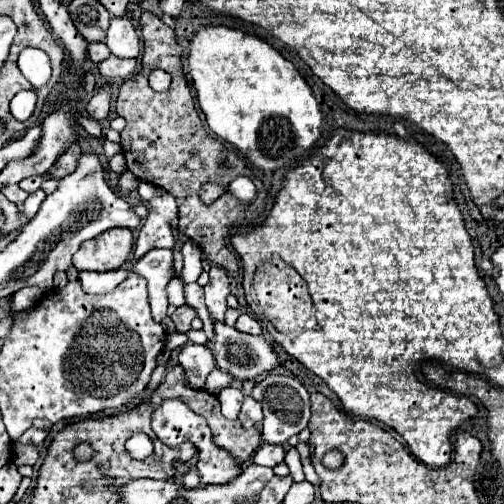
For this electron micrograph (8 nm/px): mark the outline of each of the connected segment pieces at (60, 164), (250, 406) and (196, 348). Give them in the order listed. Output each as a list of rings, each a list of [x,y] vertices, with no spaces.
[[[73,143],[67,153],[63,157],[59,157],[59,161],[53,165],[53,169],[49,171],[53,179],[59,179],[59,177],[65,177],[65,175],[71,175],[77,167],[77,159],[81,157],[81,147],[77,143]]]
[[[245,397],[245,401],[243,401],[243,409],[241,409],[241,419],[253,419],[255,423],[259,423],[259,421],[263,419],[261,403],[255,401],[253,397]]]
[[[187,343],[187,345],[183,345],[183,347],[179,349],[177,359],[179,359],[181,367],[185,369],[185,373],[189,375],[191,387],[193,387],[193,389],[203,389],[207,375],[209,375],[216,366],[211,349],[205,347],[205,345]]]

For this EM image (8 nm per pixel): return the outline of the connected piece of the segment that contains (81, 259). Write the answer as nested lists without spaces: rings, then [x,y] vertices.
[[[112,228],[91,241],[81,243],[73,255],[73,265],[83,271],[111,271],[119,269],[131,255],[133,232],[128,228]]]

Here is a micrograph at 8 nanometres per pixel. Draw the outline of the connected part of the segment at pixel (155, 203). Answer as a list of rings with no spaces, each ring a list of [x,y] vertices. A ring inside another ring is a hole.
[[[143,181],[139,185],[139,195],[147,203],[149,215],[143,227],[139,229],[135,241],[135,259],[143,257],[153,247],[173,249],[175,235],[173,235],[171,219],[177,219],[177,203],[169,193],[163,191],[163,195],[159,195],[155,191],[155,185]]]

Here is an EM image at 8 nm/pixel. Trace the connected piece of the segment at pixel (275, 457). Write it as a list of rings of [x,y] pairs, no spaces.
[[[263,443],[263,445],[255,451],[253,461],[255,461],[257,465],[273,467],[273,465],[277,465],[279,461],[283,461],[283,457],[285,457],[285,451],[283,451],[281,445],[269,445],[269,443]]]

